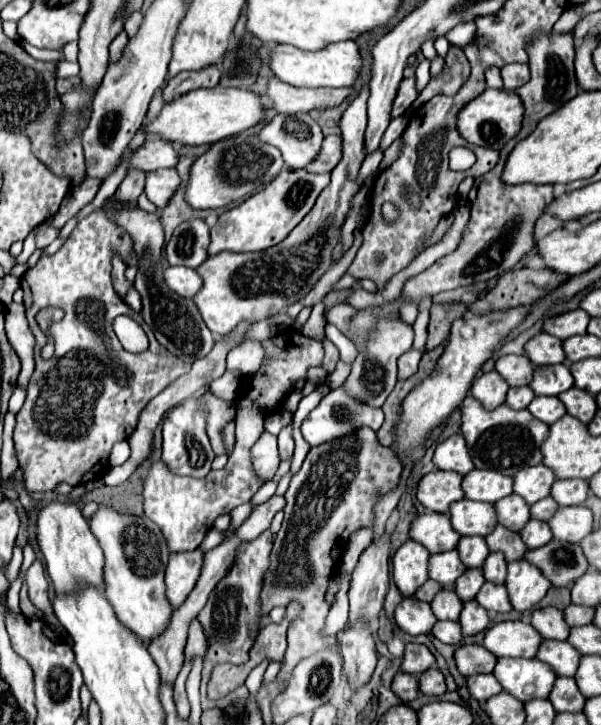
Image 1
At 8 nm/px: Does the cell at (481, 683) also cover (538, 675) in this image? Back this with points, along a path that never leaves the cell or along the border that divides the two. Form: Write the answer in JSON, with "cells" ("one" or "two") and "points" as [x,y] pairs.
{"cells":"two","points":[[492,673],[498,679],[498,682],[500,682],[503,691]]}

